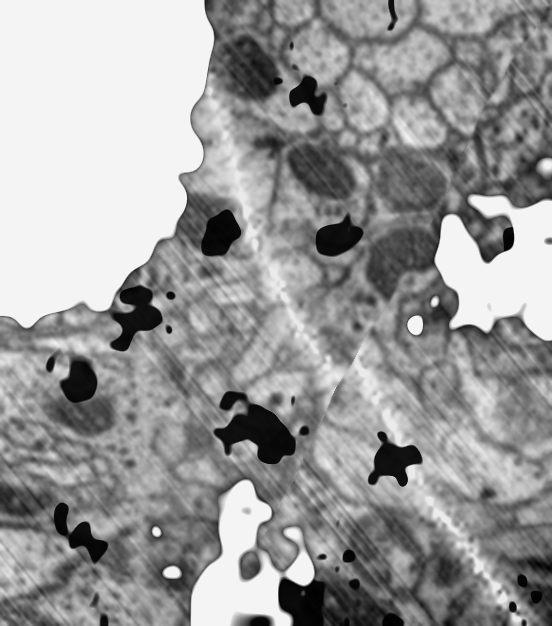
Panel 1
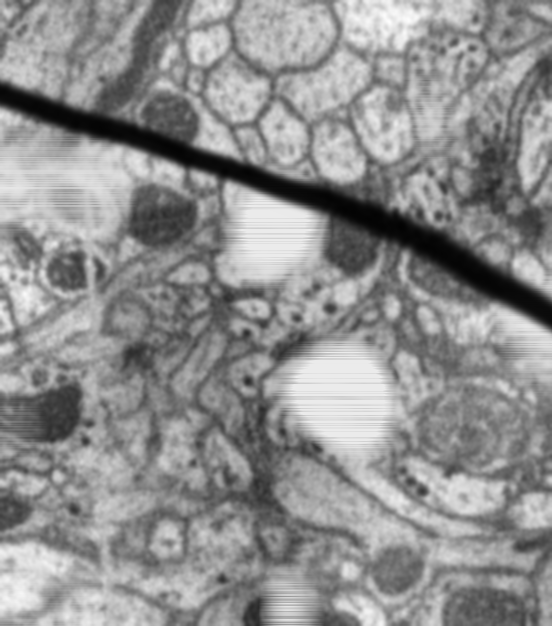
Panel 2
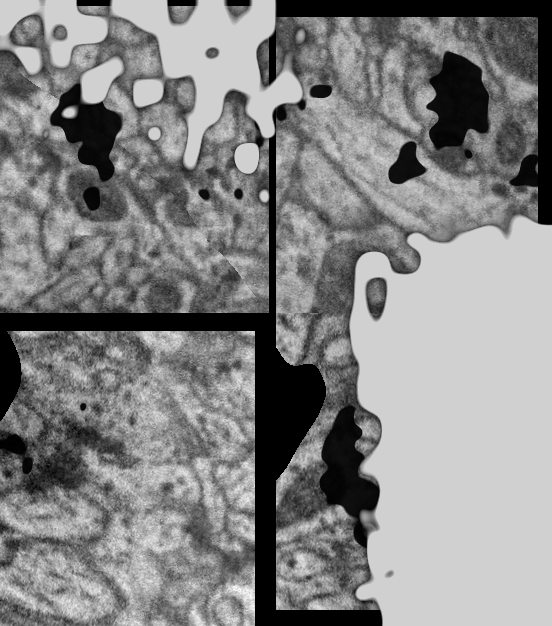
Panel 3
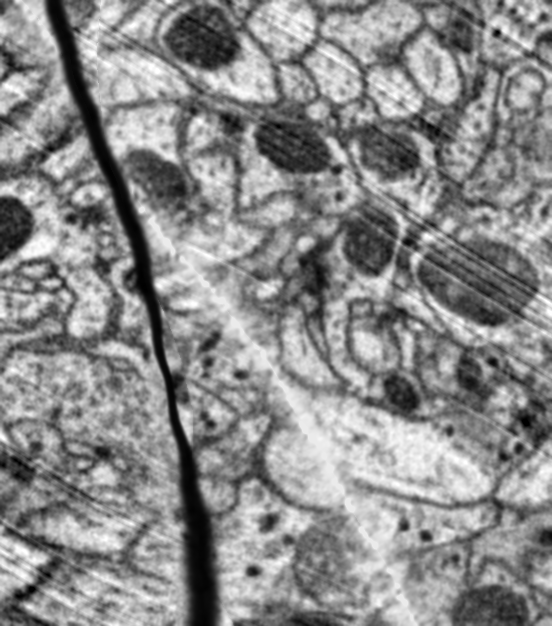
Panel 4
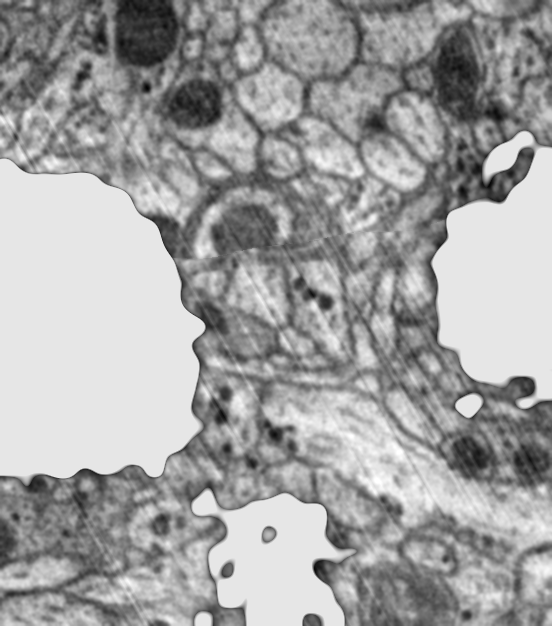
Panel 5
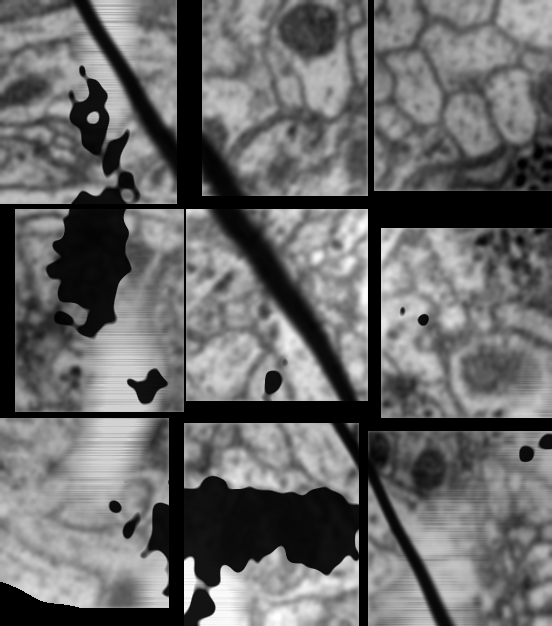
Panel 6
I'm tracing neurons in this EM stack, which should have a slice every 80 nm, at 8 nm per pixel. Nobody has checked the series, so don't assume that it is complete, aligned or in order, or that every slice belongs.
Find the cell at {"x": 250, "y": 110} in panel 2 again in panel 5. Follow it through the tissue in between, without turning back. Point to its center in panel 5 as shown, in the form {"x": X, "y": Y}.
{"x": 276, "y": 99}

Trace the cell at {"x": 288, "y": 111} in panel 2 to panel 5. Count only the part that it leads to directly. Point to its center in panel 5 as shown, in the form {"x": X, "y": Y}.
{"x": 326, "y": 149}

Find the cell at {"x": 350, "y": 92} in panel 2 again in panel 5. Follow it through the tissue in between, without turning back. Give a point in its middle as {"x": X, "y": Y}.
{"x": 356, "y": 104}

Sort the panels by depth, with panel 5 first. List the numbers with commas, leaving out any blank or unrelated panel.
5, 6, 3, 4, 1, 2

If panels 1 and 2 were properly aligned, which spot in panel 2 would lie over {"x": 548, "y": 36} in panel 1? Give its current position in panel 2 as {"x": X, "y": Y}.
{"x": 447, "y": 78}

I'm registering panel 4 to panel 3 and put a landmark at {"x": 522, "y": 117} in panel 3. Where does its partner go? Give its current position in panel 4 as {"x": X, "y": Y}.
{"x": 475, "y": 354}

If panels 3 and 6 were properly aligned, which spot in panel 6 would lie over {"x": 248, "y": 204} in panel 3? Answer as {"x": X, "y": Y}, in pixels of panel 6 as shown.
{"x": 538, "y": 253}

